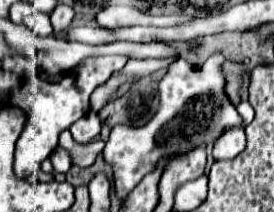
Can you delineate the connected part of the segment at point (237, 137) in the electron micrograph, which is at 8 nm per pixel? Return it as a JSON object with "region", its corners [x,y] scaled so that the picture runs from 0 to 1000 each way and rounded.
{"region":[[[861,599],[861,608],[825,608],[818,637],[803,637],[781,665],[781,703],[774,703],[774,741],[781,759],[796,750],[839,750],[861,741],[876,722],[876,703],[891,712],[898,684],[898,637],[891,637],[891,599]]]}

